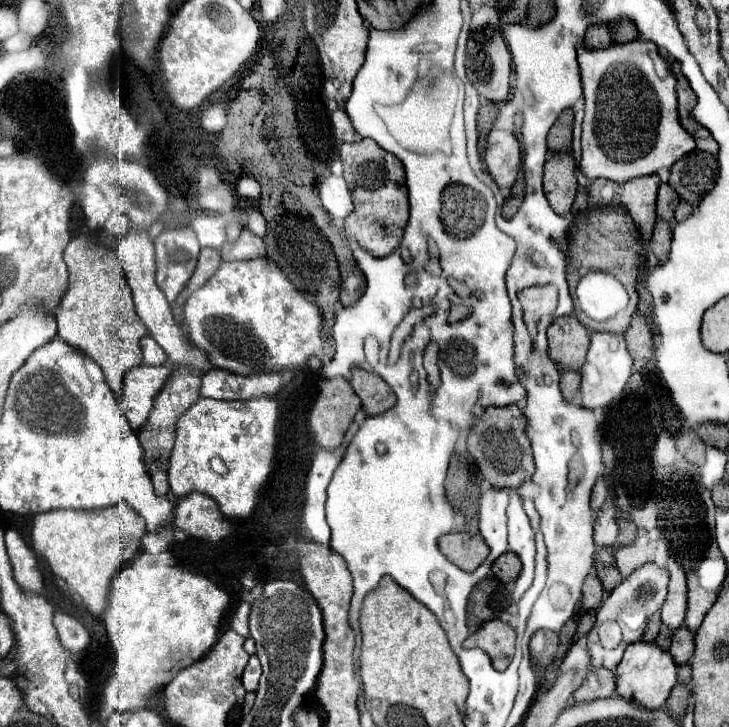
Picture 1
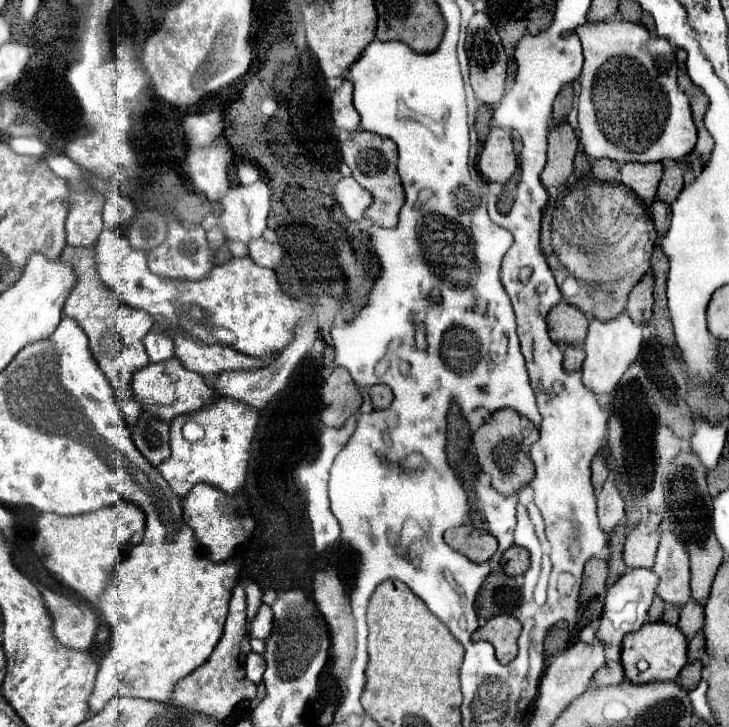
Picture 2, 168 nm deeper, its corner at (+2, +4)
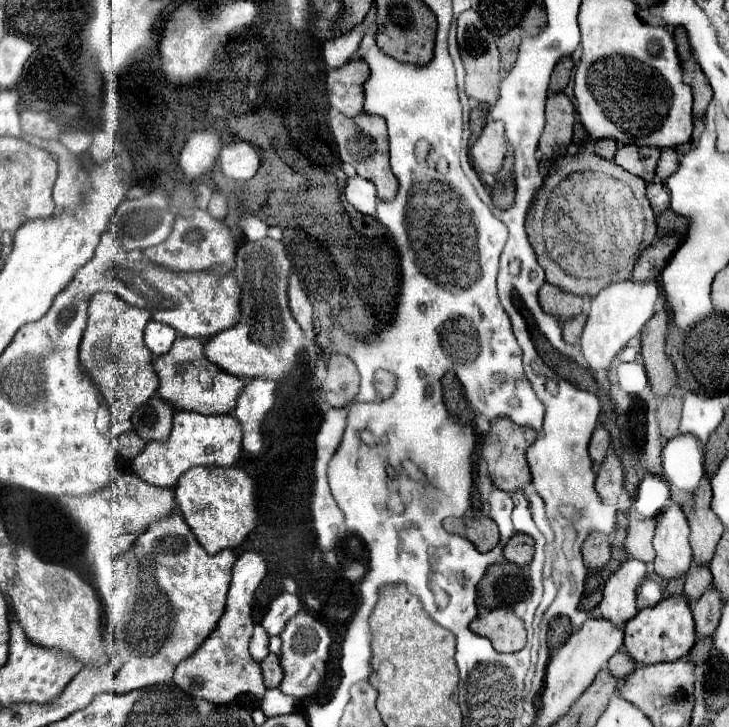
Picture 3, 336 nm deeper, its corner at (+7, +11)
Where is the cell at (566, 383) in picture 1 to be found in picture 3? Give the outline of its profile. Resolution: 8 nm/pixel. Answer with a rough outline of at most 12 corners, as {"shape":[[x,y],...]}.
{"shape":[[585,315],[563,325],[563,339],[575,345],[581,337]]}

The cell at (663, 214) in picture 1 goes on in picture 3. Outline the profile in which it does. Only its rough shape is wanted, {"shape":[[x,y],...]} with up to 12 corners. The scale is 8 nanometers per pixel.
{"shape":[[663,149],[657,177],[667,181],[679,169],[677,149]]}

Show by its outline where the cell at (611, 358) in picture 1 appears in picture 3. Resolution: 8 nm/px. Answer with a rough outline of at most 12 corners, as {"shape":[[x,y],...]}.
{"shape":[[657,281],[613,283],[591,301],[581,349],[591,371],[655,313]]}

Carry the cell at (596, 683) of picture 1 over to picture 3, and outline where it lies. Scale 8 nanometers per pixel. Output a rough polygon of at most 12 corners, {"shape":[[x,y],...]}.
{"shape":[[619,651],[607,663],[615,679],[623,679],[635,669],[627,653]]}

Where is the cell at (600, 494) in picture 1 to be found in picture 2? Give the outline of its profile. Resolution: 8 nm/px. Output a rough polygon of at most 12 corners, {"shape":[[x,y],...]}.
{"shape":[[604,456],[592,460],[592,484],[596,492],[608,476]]}

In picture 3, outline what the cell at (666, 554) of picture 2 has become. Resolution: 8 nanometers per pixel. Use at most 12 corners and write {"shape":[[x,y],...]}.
{"shape":[[679,505],[657,515],[653,571],[685,577],[689,525]]}

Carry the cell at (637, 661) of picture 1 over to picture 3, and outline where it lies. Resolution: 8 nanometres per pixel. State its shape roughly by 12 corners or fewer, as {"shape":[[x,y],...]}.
{"shape":[[665,597],[625,623],[639,665],[689,653],[695,623],[685,597]]}

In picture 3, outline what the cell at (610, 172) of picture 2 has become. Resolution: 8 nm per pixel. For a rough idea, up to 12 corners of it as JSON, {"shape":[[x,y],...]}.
{"shape":[[611,139],[593,143],[593,153],[613,159],[617,143]]}

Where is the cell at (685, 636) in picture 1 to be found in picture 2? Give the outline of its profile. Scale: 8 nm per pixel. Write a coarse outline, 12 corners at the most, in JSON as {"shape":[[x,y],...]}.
{"shape":[[688,600],[678,626],[692,638],[704,626],[704,604]]}

